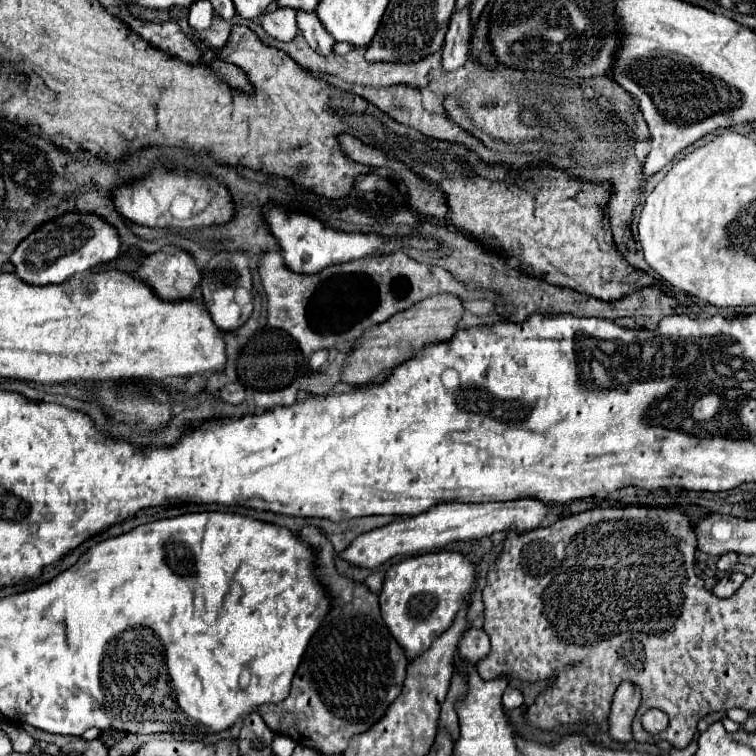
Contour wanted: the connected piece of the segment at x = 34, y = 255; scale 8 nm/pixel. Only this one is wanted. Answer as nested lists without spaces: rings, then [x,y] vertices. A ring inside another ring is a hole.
[[[67,213],[59,217],[53,223],[47,223],[45,227],[31,233],[11,255],[11,263],[15,265],[17,275],[33,285],[49,285],[49,283],[61,283],[73,273],[89,271],[95,265],[113,261],[119,255],[119,237],[117,231],[107,225],[97,215],[77,215]]]

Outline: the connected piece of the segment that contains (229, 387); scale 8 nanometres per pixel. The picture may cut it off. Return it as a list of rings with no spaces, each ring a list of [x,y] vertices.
[[[227,383],[223,389],[219,389],[219,397],[227,403],[241,403],[245,399],[245,389],[241,383]]]

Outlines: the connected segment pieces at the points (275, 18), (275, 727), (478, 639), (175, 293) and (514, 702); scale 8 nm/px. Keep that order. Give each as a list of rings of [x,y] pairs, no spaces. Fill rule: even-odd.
[[[277,7],[273,11],[267,11],[261,15],[261,27],[279,41],[291,41],[299,33],[295,9],[289,7]]]
[[[303,527],[299,537],[315,555],[315,575],[327,595],[331,595],[331,609],[309,641],[293,677],[289,697],[277,705],[261,705],[257,707],[257,713],[261,713],[271,731],[291,737],[297,745],[341,755],[347,749],[349,739],[373,727],[397,699],[405,681],[407,657],[381,619],[377,593],[371,593],[365,585],[357,585],[331,569],[335,565],[329,539],[317,527]],[[343,587],[353,589],[351,603],[339,601],[339,591]],[[375,621],[379,621],[377,633]]]
[[[469,627],[457,645],[457,653],[471,665],[477,665],[477,661],[489,653],[489,635],[483,629]]]
[[[163,247],[149,255],[139,267],[139,279],[163,301],[191,299],[201,281],[195,259],[177,247]]]
[[[507,687],[502,697],[502,704],[508,710],[513,710],[515,707],[523,705],[523,693],[519,689]]]

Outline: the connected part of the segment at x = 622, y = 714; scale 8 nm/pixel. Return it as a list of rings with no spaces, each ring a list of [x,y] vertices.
[[[625,681],[617,687],[615,697],[613,697],[613,705],[611,705],[611,737],[617,741],[629,741],[631,735],[631,721],[639,709],[641,703],[641,691],[637,689],[637,685],[633,685],[631,681]]]

